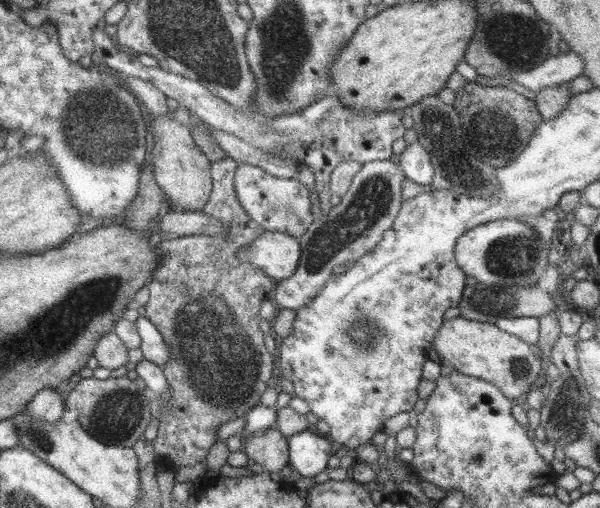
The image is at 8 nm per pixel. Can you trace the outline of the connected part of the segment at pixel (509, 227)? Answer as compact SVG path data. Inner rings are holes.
M497 219L479 224L463 232L453 246L457 266L477 282L487 285L536 285L549 262L550 247L559 247L555 240L544 242L531 225L517 219Z

